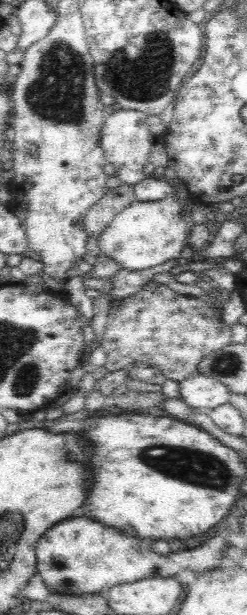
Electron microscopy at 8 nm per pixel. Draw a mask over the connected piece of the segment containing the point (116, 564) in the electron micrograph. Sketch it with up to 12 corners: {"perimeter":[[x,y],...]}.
{"perimeter":[[85,516],[36,543],[49,593],[210,571],[224,539],[159,555]]}

